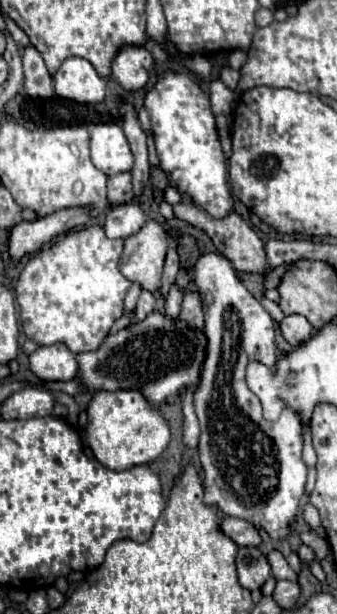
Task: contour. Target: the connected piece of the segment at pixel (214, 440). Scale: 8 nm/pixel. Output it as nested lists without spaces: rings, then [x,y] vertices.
[[[203,253],[195,267],[193,267],[193,279],[197,283],[197,289],[203,297],[203,307],[205,307],[205,335],[209,339],[207,343],[207,359],[205,359],[205,365],[203,365],[203,373],[201,373],[201,383],[195,391],[195,413],[199,417],[199,425],[201,425],[201,443],[199,443],[199,457],[201,457],[201,463],[203,463],[203,469],[205,469],[205,503],[207,505],[217,505],[225,515],[233,515],[233,517],[239,517],[239,519],[245,519],[245,521],[251,521],[255,527],[261,527],[265,529],[273,539],[285,539],[295,523],[295,515],[299,511],[299,505],[301,505],[301,499],[303,499],[303,493],[305,493],[305,479],[307,479],[307,467],[305,463],[301,461],[301,447],[303,447],[303,427],[301,427],[301,419],[299,415],[293,411],[293,409],[283,409],[281,417],[277,421],[265,421],[263,415],[261,415],[261,405],[259,405],[259,399],[255,397],[255,393],[247,387],[245,383],[245,369],[247,369],[247,363],[257,359],[265,365],[273,365],[275,363],[275,357],[277,357],[277,349],[275,349],[275,333],[273,333],[273,319],[269,317],[269,313],[261,307],[261,303],[245,289],[245,285],[241,283],[241,279],[237,277],[237,271],[233,269],[231,261],[219,253]]]

